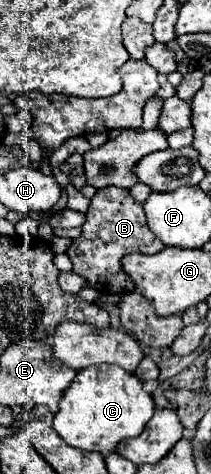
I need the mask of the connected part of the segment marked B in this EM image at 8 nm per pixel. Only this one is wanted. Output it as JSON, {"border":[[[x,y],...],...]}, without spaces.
{"border":[[[106,186],[98,190],[86,212],[86,222],[82,226],[80,238],[76,238],[66,250],[74,264],[74,272],[84,276],[86,284],[96,288],[98,292],[132,292],[134,282],[130,282],[130,276],[122,270],[120,260],[134,250],[140,250],[144,254],[154,254],[162,250],[162,242],[158,242],[158,238],[154,238],[154,234],[150,234],[148,230],[142,204],[138,204],[128,190],[118,190],[116,186]]]}

